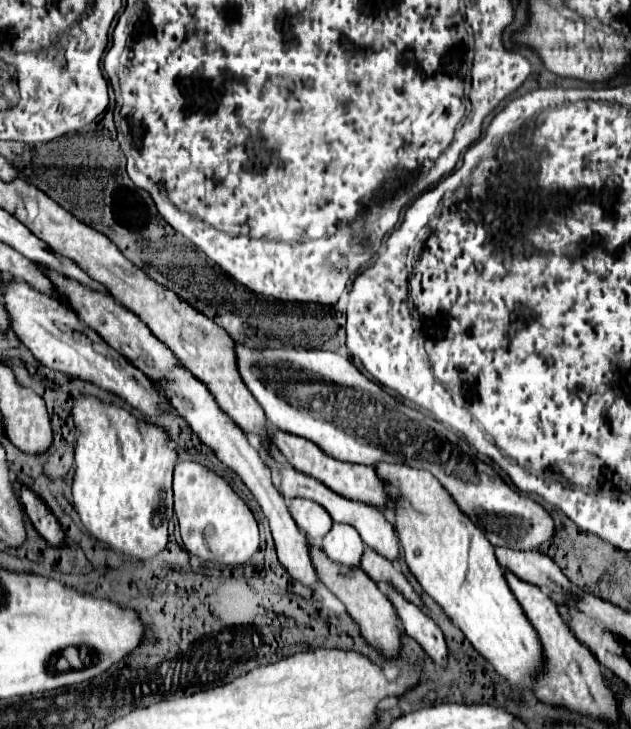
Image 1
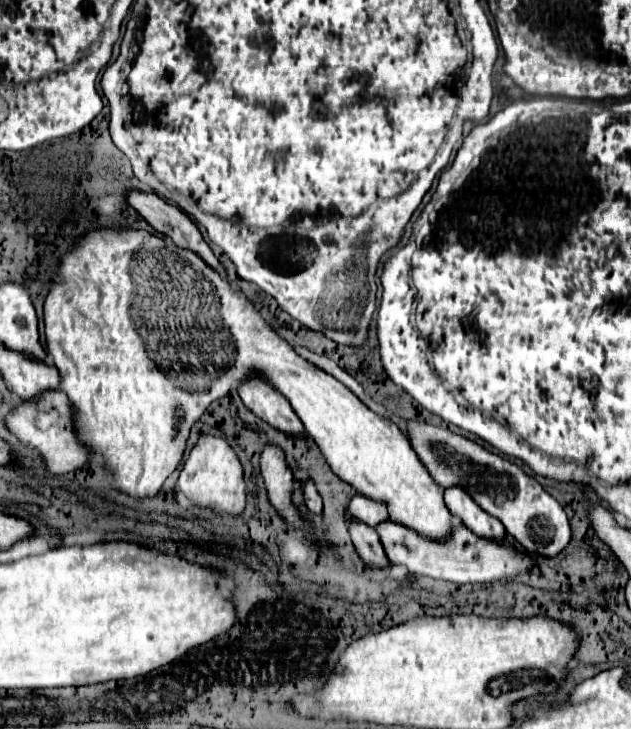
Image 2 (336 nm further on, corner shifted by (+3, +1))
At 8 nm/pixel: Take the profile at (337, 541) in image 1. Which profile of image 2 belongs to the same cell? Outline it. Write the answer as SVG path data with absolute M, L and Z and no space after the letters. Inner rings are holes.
M354 495L352 497L352 501L348 505L348 513L356 521L362 521L362 523L372 525L372 527L376 527L378 523L388 519L388 507L380 501L368 499L364 495Z

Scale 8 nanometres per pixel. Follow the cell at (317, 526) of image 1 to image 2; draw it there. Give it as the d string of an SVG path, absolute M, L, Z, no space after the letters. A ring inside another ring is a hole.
M312 479L304 481L304 503L312 513L322 513L322 497L316 491L316 485Z

